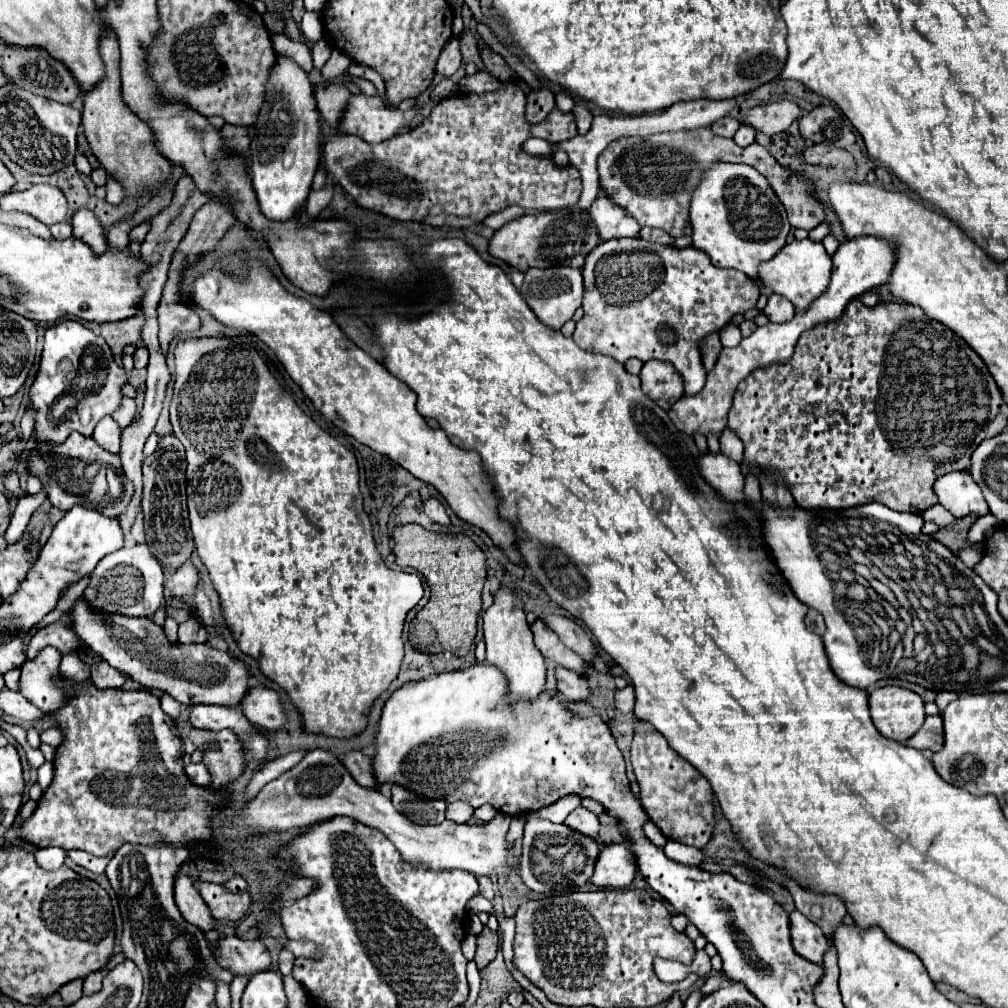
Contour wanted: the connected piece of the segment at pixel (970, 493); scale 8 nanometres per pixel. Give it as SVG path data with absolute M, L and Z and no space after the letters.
M952 471L936 479L934 491L942 507L946 507L954 517L966 515L988 515L990 509L980 487L974 483L968 471Z

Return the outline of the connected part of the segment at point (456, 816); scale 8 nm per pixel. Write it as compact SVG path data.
M450 803L446 809L446 819L452 819L456 823L466 823L472 817L474 809L468 803Z

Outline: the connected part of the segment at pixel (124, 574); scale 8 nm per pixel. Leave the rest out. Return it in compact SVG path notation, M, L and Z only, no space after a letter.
M132 545L122 547L116 553L104 557L96 569L92 571L90 585L84 591L86 601L92 609L106 611L106 613L122 613L130 617L150 617L164 601L162 595L164 579L162 579L162 565L150 553L148 545Z

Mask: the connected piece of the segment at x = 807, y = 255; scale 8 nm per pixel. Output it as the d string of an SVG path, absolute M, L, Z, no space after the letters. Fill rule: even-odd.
M802 239L802 241L792 241L780 249L780 253L768 261L762 261L758 265L758 281L772 289L774 293L786 297L798 311L806 309L824 289L828 287L830 281L830 271L832 271L832 259L828 257L826 249L822 243L816 243L812 239Z

